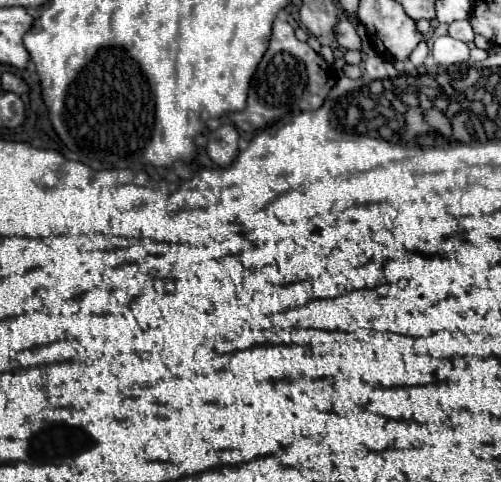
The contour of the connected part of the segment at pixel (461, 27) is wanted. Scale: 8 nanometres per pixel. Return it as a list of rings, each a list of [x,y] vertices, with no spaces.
[[[463,19],[463,21],[453,21],[449,25],[449,35],[455,37],[455,39],[459,39],[459,41],[469,43],[469,41],[473,41],[475,33],[473,33],[473,27],[471,27],[469,19]]]

